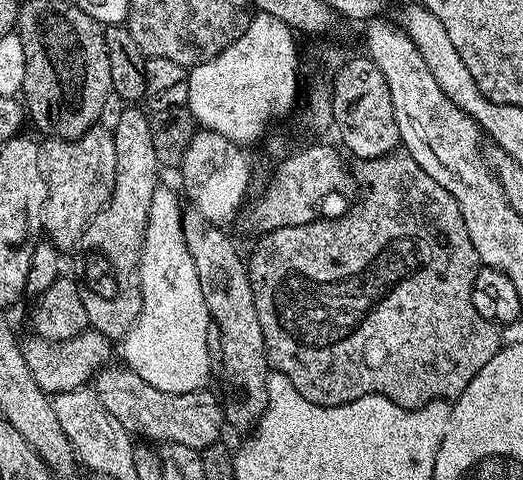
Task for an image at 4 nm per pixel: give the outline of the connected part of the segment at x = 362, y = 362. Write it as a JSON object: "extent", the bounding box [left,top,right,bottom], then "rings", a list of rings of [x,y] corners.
{"extent":[246,149,501,411],"rings":[[[396,149],[376,159],[362,160],[358,166],[359,168],[354,168],[353,175],[357,180],[358,186],[360,188],[364,187],[363,200],[352,211],[345,212],[340,219],[320,217],[305,225],[289,225],[285,229],[268,231],[259,239],[260,243],[256,245],[255,252],[246,260],[249,285],[252,286],[253,301],[256,302],[257,316],[264,334],[264,343],[267,346],[267,362],[274,370],[280,371],[285,377],[289,377],[289,381],[295,386],[297,393],[301,393],[301,397],[305,397],[310,403],[316,403],[322,407],[340,407],[346,403],[357,401],[366,395],[384,395],[389,401],[393,401],[410,411],[424,407],[427,403],[432,403],[438,399],[454,401],[458,399],[459,394],[469,385],[469,381],[473,381],[473,377],[477,377],[477,373],[481,373],[481,369],[485,369],[485,365],[489,365],[489,361],[493,361],[493,357],[501,346],[500,324],[481,317],[481,313],[477,313],[477,309],[473,305],[473,297],[471,296],[473,293],[473,281],[481,264],[477,257],[477,249],[473,249],[473,241],[469,241],[469,229],[465,229],[465,217],[461,217],[461,209],[457,205],[457,201],[453,201],[451,194],[445,189],[441,189],[441,185],[437,185],[437,181],[433,181],[433,177],[429,177],[429,173],[425,173],[425,169],[421,169],[421,165],[417,165],[417,161],[413,161],[413,157],[402,149]]]}

